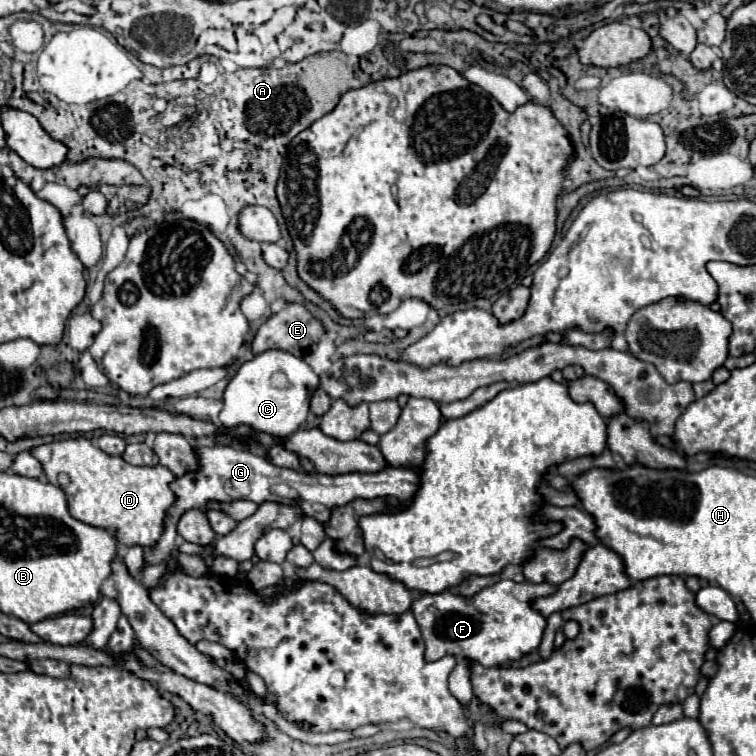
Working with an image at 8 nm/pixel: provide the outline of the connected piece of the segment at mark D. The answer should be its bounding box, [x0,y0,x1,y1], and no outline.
[30,437,176,547]

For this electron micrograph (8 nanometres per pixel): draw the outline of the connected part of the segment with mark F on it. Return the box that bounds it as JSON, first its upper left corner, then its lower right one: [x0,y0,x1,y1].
[412,579,554,667]

